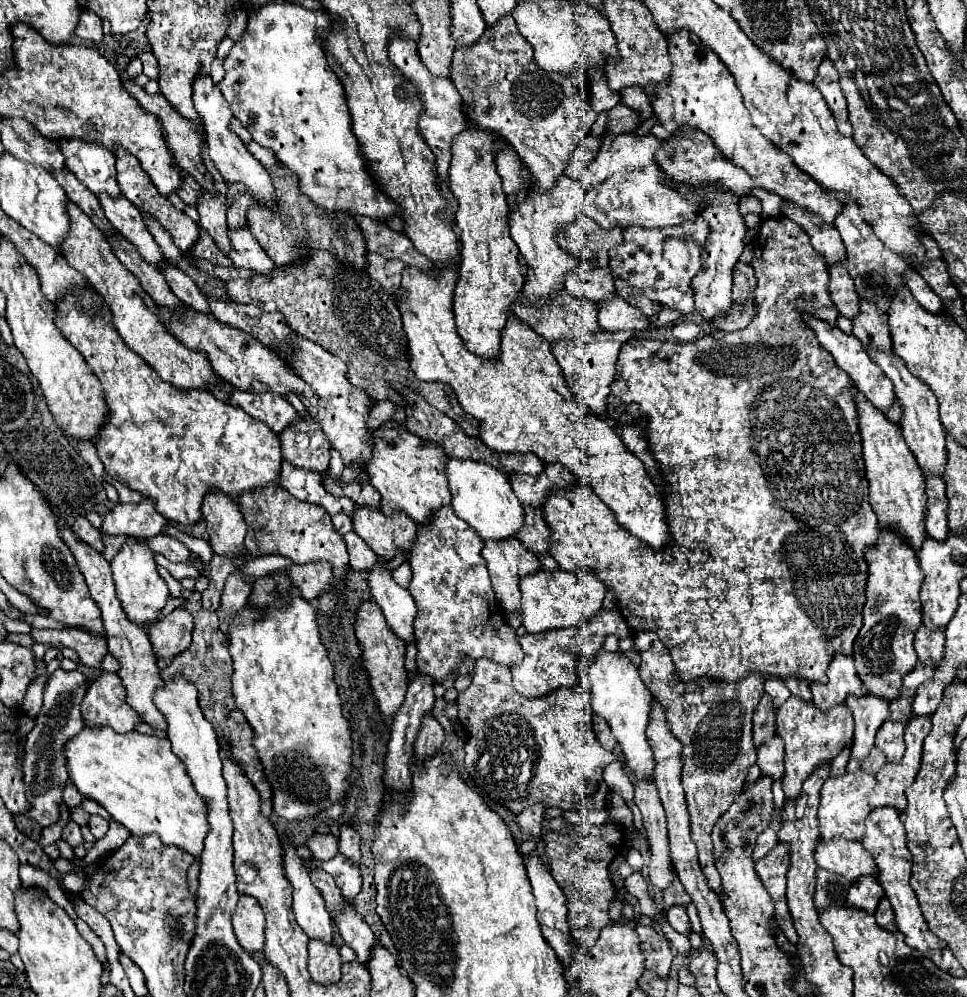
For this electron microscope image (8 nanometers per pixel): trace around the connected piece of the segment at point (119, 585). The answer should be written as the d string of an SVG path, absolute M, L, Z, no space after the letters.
M126 538L122 544L120 552L114 556L110 562L112 574L114 574L114 584L116 584L116 596L122 602L122 610L126 616L130 616L132 622L136 624L146 624L148 620L154 620L158 612L166 606L166 600L170 596L166 582L160 578L154 562L154 552L146 546L144 540L140 538Z

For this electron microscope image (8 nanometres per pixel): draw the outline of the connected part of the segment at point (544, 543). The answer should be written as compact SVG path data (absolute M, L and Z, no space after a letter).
M524 506L524 526L516 532L516 538L522 540L534 554L548 554L550 528L542 516L540 508Z

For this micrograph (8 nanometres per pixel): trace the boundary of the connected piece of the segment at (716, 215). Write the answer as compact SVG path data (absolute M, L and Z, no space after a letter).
M708 186L708 208L702 210L702 216L710 222L710 236L704 244L702 252L702 270L692 280L696 310L704 320L712 320L720 312L730 310L732 300L732 268L738 262L742 250L744 250L744 236L746 236L746 224L740 218L736 198L732 194L726 194L718 186Z

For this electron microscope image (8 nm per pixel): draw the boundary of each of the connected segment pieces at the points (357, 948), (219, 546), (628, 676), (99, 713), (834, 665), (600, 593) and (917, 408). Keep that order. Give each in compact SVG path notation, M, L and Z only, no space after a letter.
M346 904L340 912L336 912L334 922L346 946L350 946L356 952L358 962L366 964L370 960L372 946L376 944L376 936L370 930L370 926L362 920L362 916L358 916L358 912L354 912L352 904Z
M210 492L202 502L202 518L206 522L210 546L216 554L228 554L232 558L246 554L246 548L242 548L246 522L234 500L222 496L222 492Z
M604 648L598 650L594 658L588 660L588 682L592 688L592 708L594 714L602 716L610 728L622 752L626 756L628 768L634 776L650 776L654 774L654 756L648 744L646 726L650 720L650 692L638 676L638 668L626 658L622 650L608 652Z
M102 672L88 688L82 702L82 718L90 728L110 726L118 734L132 732L142 722L126 702L126 688L118 674Z
M842 654L834 656L826 674L828 674L826 684L820 684L820 682L810 684L812 700L822 712L830 710L836 704L842 704L848 694L862 696L864 694L862 690L866 690L862 680L858 680L858 672L854 668L852 656L842 656Z
M538 570L530 576L524 576L520 582L522 594L522 616L524 626L530 634L576 626L578 622L594 616L602 608L602 600L606 596L606 586L594 576L594 572L564 572L556 570Z
M866 348L866 352L872 358L872 362L876 362L894 384L894 396L896 396L898 404L902 406L900 430L904 434L908 448L916 456L918 466L922 468L922 472L926 472L930 476L942 476L944 466L946 466L946 432L940 422L936 396L930 392L930 388L926 388L926 384L922 384L922 380L918 380L916 376L912 376L908 372L904 360L898 358L894 352L880 352L874 348Z

